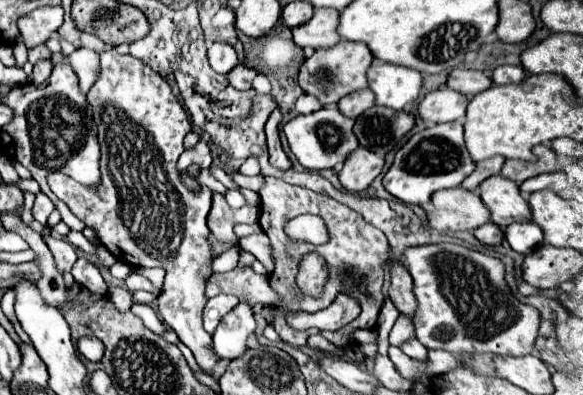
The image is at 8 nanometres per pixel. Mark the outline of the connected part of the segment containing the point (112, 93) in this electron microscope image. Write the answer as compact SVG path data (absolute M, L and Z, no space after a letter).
M112 47L100 55L100 73L88 93L88 103L92 107L92 117L98 127L98 143L102 151L102 183L100 187L90 189L80 187L80 183L74 183L64 173L50 173L48 185L54 191L54 195L62 199L80 221L84 221L98 233L102 245L118 261L124 261L134 267L162 267L166 271L162 295L158 297L158 313L162 321L170 329L174 329L180 341L194 353L202 371L214 375L214 365L220 359L212 355L212 335L206 333L202 327L202 309L206 305L204 285L210 277L212 259L206 227L212 191L208 187L202 187L200 191L188 189L182 183L176 169L178 157L184 151L182 141L192 131L192 123L164 77L154 73L140 59L132 55L120 55Z

